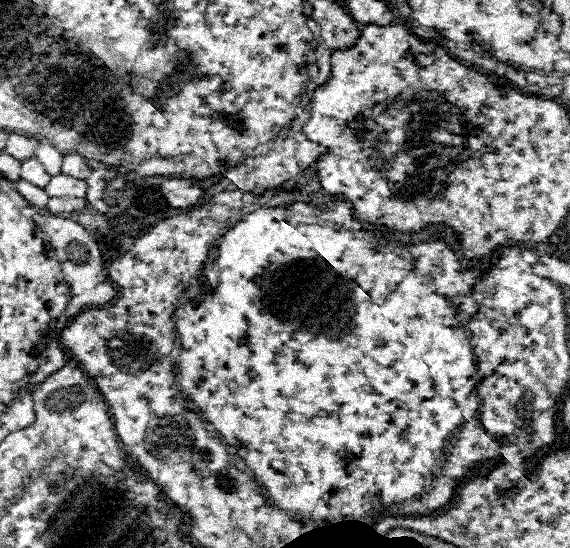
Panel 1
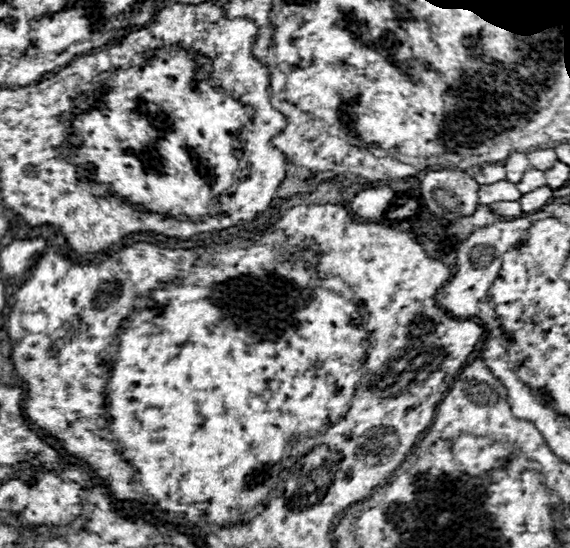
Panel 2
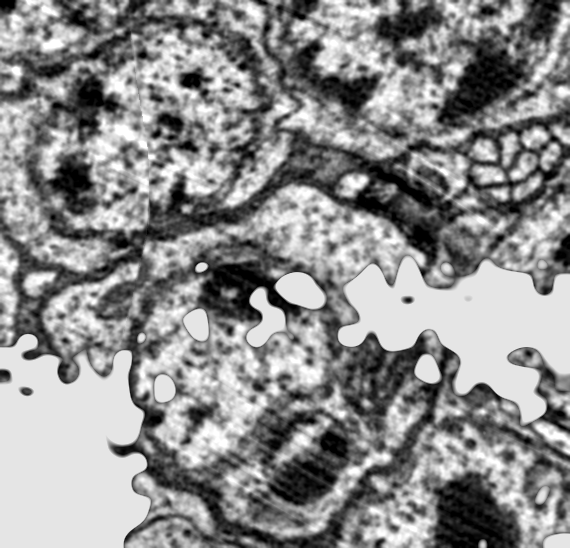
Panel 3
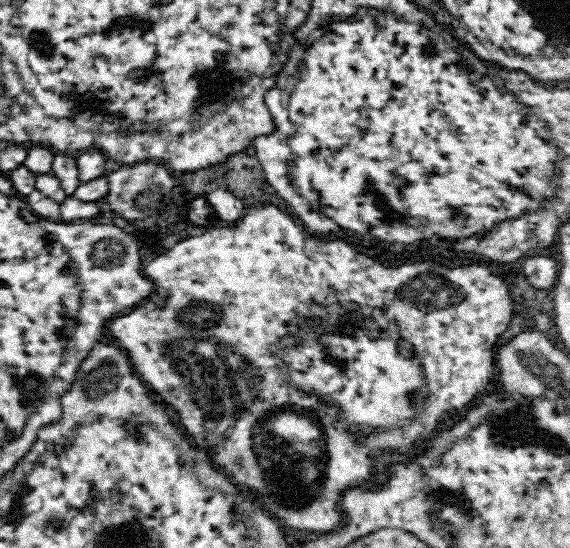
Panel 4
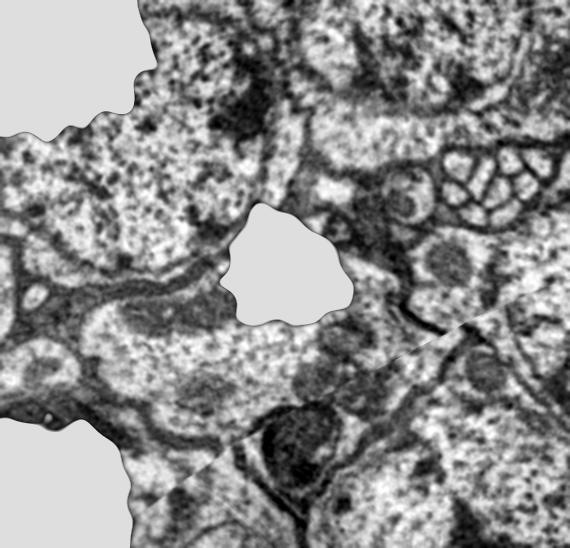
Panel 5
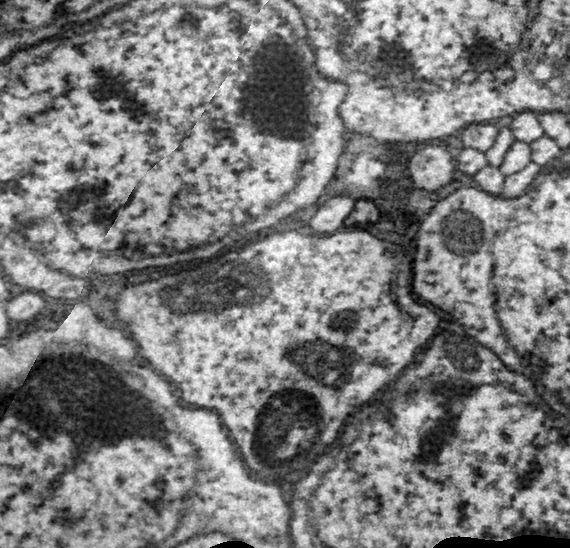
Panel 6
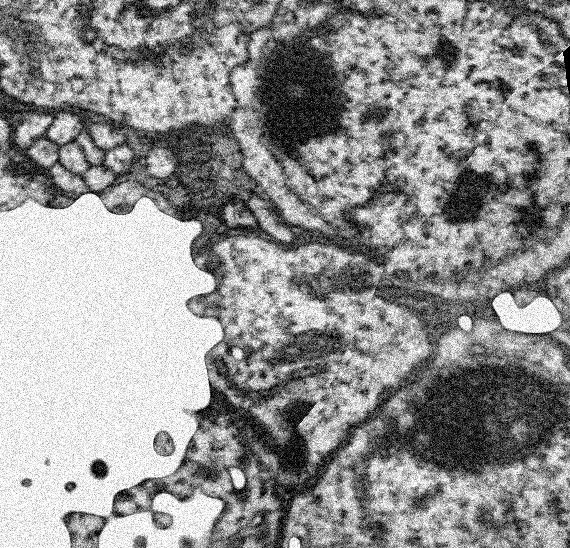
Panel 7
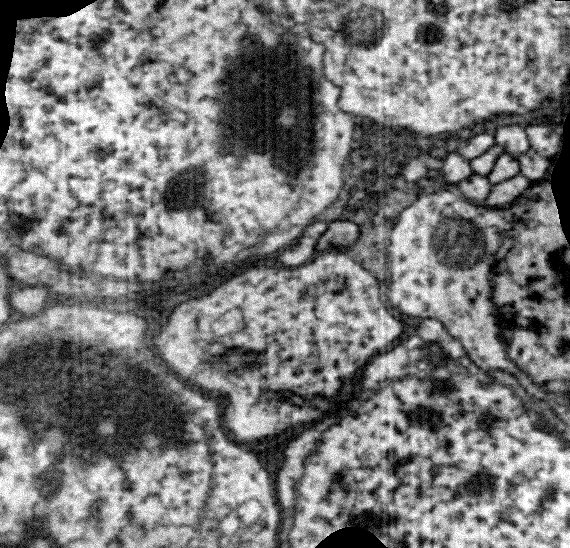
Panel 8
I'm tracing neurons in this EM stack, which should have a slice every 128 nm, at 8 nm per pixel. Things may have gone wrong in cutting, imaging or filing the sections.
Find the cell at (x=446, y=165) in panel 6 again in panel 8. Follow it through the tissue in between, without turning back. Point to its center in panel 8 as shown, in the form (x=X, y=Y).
(x=415, y=171)

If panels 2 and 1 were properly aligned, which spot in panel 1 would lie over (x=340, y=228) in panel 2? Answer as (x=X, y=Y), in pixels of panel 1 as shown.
(x=223, y=219)

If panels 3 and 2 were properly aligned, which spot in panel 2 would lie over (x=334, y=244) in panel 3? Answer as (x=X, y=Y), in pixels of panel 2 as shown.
(x=349, y=272)

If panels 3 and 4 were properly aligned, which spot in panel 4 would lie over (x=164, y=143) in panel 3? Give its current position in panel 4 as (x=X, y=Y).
(x=390, y=151)

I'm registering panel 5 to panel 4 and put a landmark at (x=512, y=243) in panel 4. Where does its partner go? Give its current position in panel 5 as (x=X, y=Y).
(x=63, y=257)

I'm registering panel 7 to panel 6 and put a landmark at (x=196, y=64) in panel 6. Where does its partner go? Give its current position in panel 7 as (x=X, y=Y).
(x=364, y=41)

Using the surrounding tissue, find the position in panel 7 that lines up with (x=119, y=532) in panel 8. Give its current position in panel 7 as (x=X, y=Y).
(x=442, y=542)

